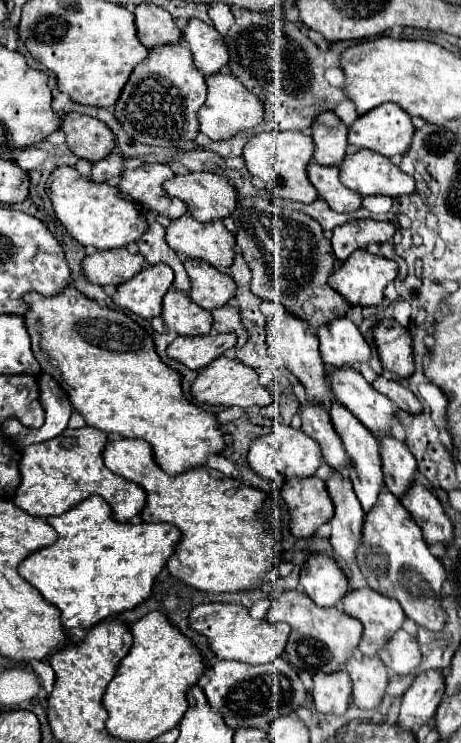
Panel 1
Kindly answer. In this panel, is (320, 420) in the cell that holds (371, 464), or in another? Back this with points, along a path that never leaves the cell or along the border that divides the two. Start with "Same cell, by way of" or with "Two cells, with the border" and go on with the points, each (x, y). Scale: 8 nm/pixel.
Two cells, with the border (330, 411), (333, 426), (336, 427), (337, 434), (340, 434), (346, 453), (349, 455), (351, 465), (348, 477)

